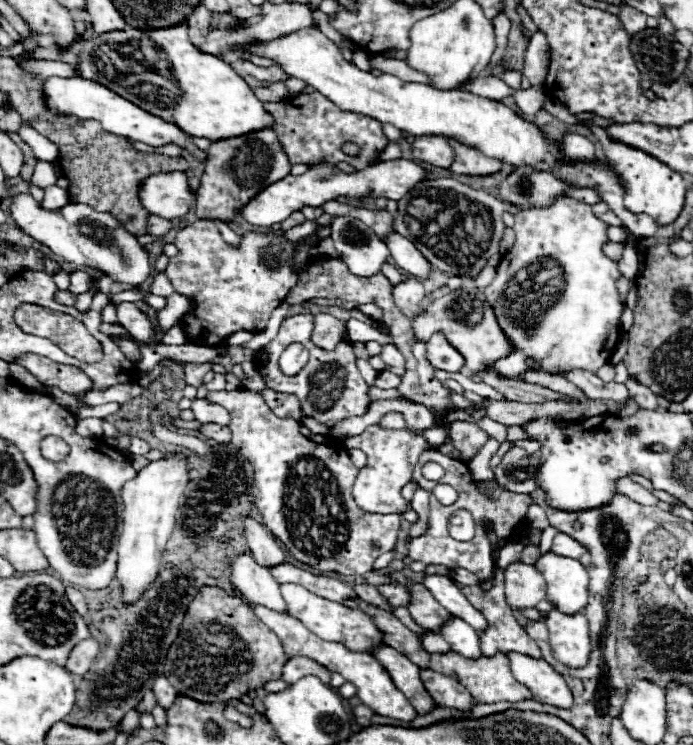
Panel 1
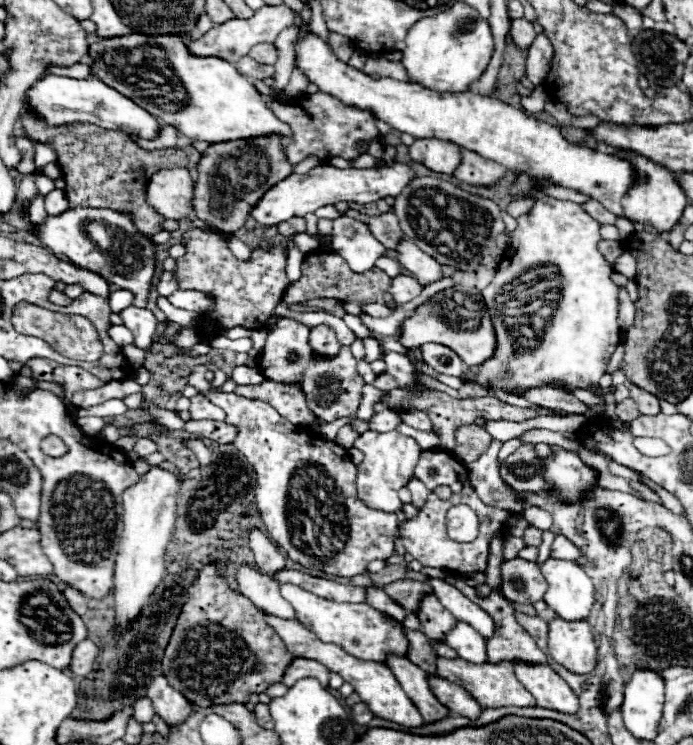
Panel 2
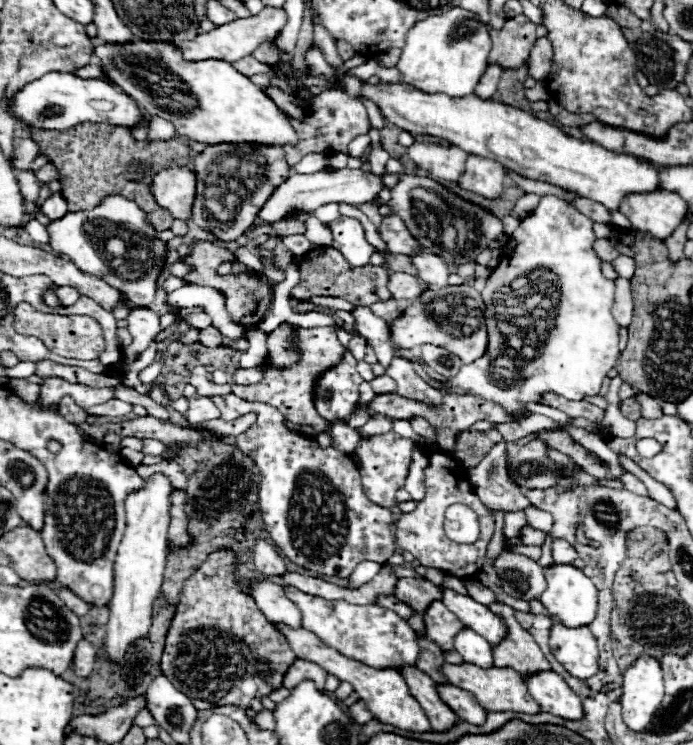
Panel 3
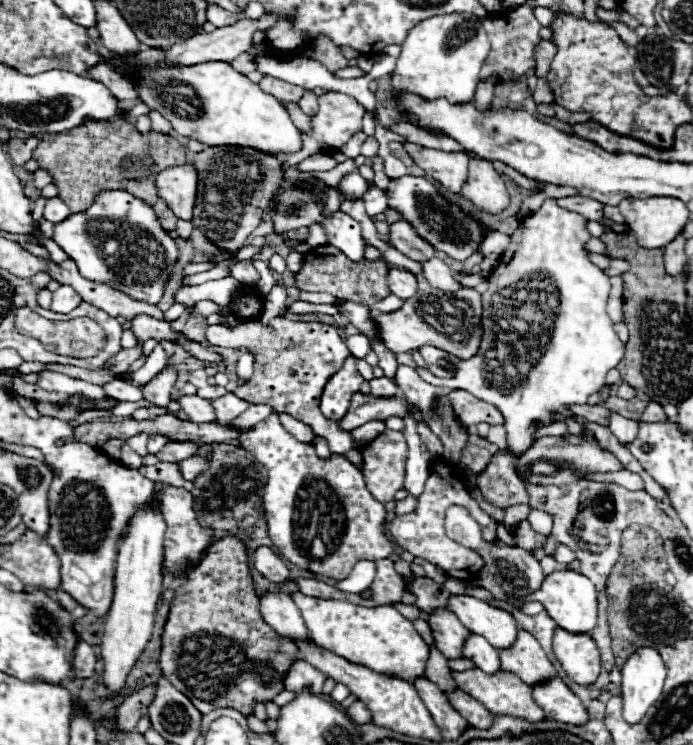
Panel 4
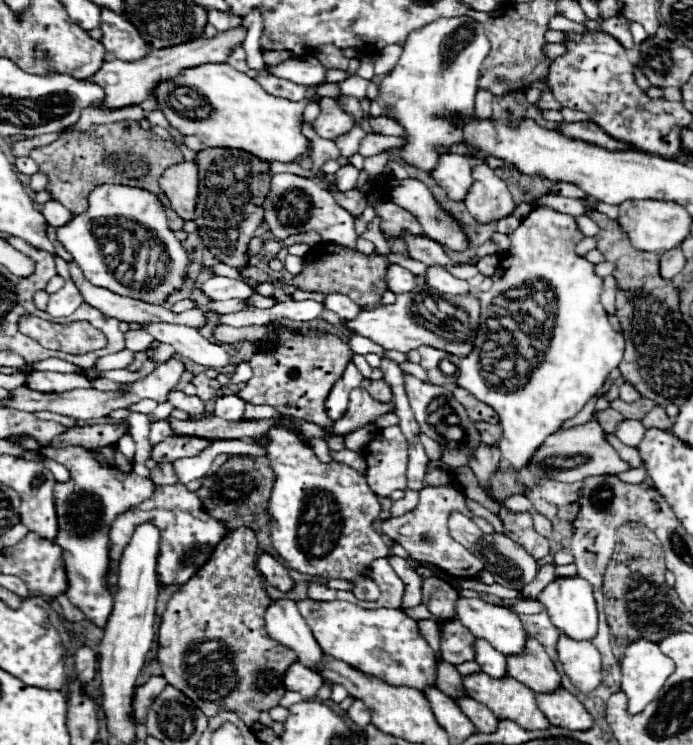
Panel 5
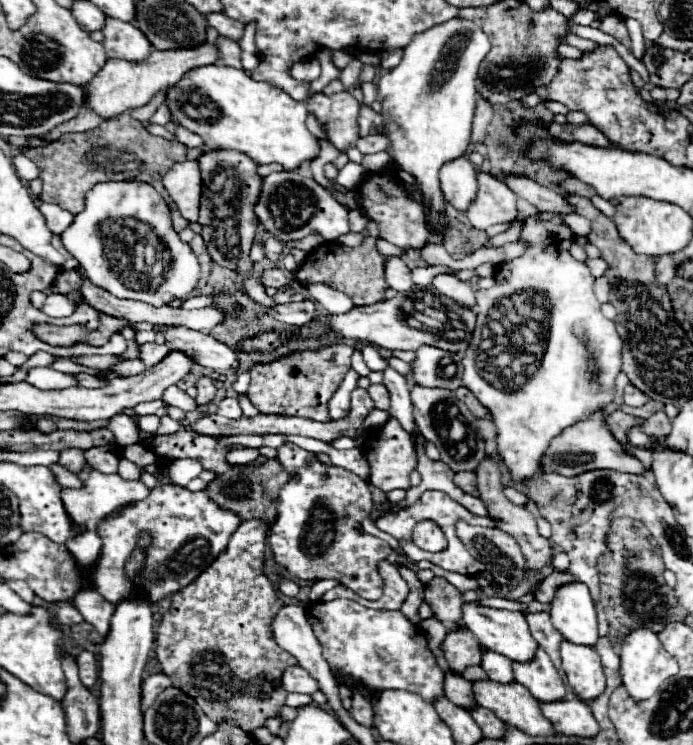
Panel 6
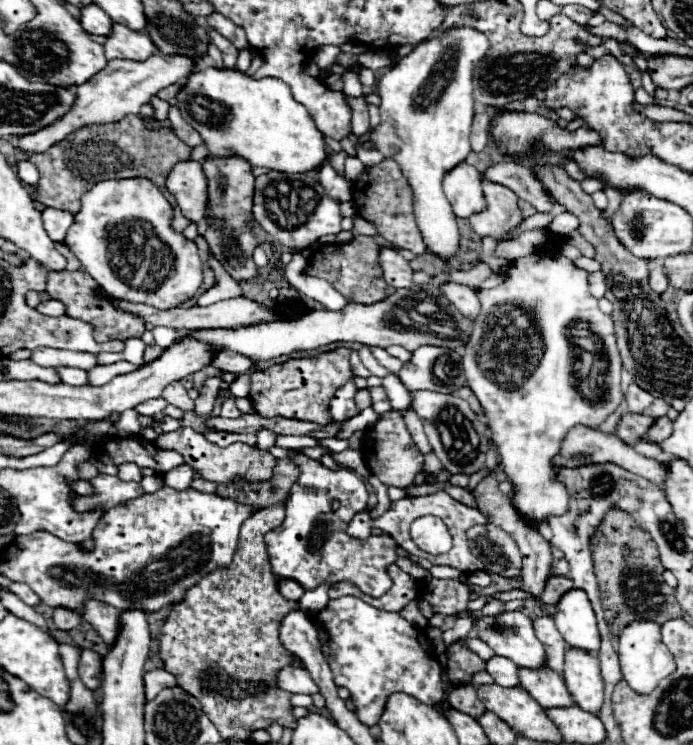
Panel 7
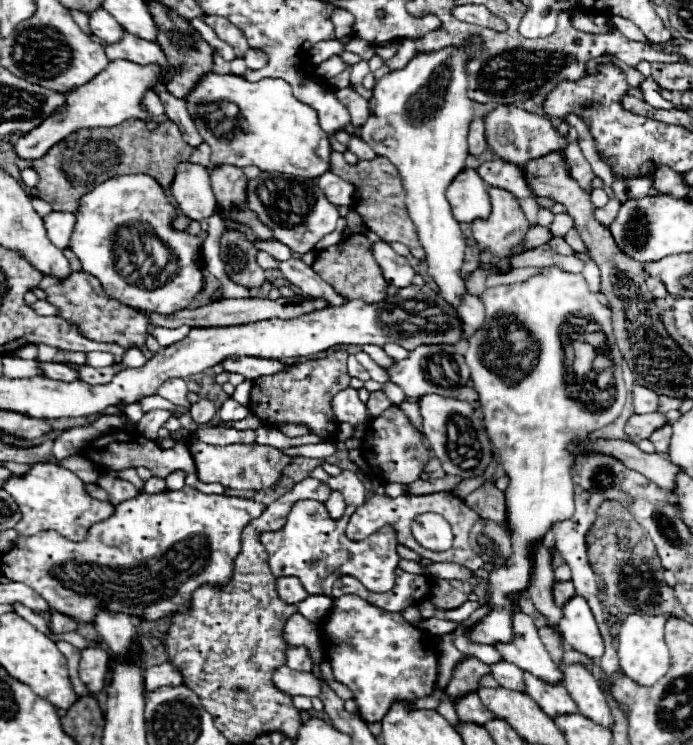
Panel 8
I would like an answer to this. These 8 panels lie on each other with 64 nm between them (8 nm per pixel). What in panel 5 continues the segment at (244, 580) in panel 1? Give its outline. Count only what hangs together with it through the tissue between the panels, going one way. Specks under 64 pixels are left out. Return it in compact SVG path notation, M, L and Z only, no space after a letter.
M292 600L274 602L266 612L266 628L280 646L286 646L296 652L300 664L320 674L318 664L322 660L322 650L314 640L296 602Z

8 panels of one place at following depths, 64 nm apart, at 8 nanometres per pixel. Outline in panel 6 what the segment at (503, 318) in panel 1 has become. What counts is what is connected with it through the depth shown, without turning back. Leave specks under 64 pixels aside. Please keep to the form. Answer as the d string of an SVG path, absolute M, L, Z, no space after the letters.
M536 216L528 218L528 224L520 236L520 240L528 240L532 246L528 248L528 252L516 260L510 260L510 262L502 262L498 272L496 272L496 286L490 288L490 290L478 290L476 292L476 328L474 328L474 340L470 342L470 348L466 350L464 354L464 386L480 400L480 404L484 408L488 408L496 428L498 428L498 436L496 436L496 444L498 444L498 454L504 462L504 466L508 468L510 476L518 482L528 482L532 478L538 478L542 476L542 458L546 456L548 452L548 446L550 446L550 440L554 436L558 436L562 430L574 426L576 422L582 422L586 420L588 416L592 416L592 412L596 408L606 408L612 400L614 400L614 392L616 392L616 376L620 374L620 352L622 352L622 338L620 334L616 332L616 326L612 320L604 318L602 312L600 312L600 302L596 300L594 292L592 292L592 274L590 270L574 260L570 254L568 254L568 248L570 244L574 242L574 234L562 224L560 218L554 218L550 222L544 222L544 224L536 224L534 222Z

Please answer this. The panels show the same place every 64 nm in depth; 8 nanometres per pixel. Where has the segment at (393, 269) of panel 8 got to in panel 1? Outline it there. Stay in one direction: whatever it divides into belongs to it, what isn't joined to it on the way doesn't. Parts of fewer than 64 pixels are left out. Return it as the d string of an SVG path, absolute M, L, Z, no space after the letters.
M408 278L408 280L400 282L398 286L394 286L392 296L394 296L394 304L400 310L412 310L414 314L420 314L424 310L420 302L426 296L426 288L416 278Z

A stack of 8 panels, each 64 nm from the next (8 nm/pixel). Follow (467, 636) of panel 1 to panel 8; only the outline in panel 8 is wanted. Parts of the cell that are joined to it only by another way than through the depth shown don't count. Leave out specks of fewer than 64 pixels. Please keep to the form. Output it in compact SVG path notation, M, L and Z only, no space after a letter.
M498 662L492 668L492 676L498 680L498 684L506 690L514 690L514 692L526 692L526 682L524 682L524 672L510 664L510 662Z

